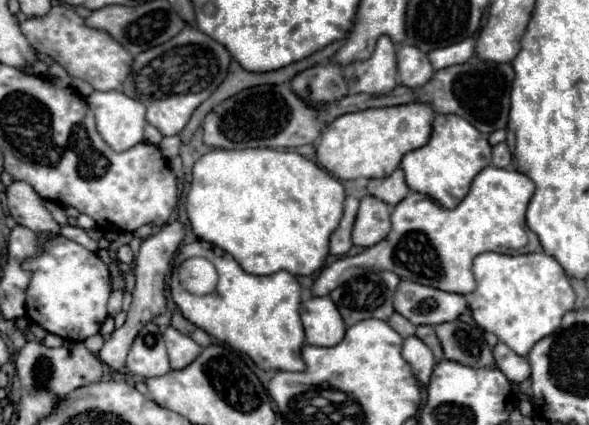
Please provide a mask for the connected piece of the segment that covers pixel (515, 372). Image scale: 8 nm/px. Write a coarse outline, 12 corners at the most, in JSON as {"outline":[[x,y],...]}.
{"outline":[[506,344],[494,346],[498,370],[510,382],[530,378],[530,364]]}

